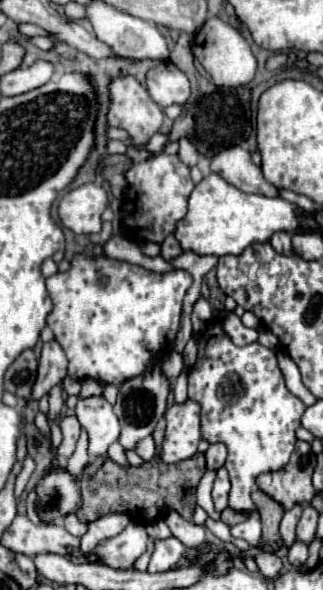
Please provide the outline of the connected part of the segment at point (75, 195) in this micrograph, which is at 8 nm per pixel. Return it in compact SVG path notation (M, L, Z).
M85 183L71 189L59 203L61 223L77 235L101 231L101 213L107 209L107 191L101 185Z

